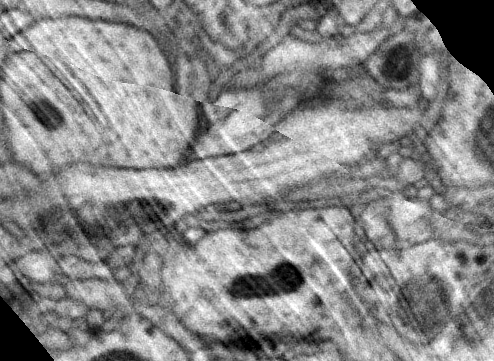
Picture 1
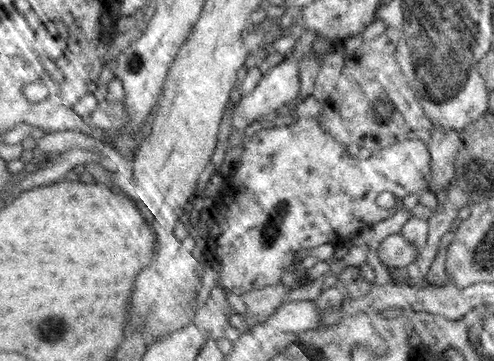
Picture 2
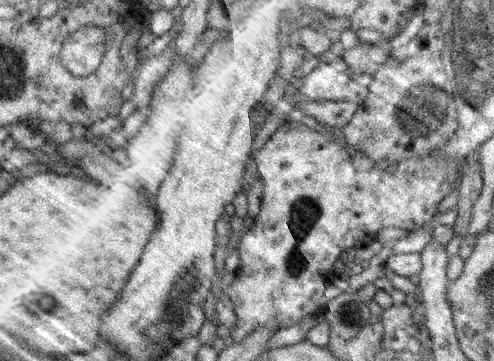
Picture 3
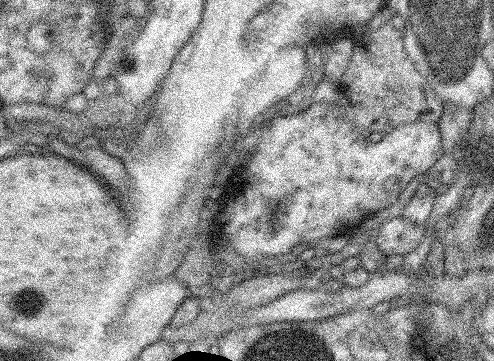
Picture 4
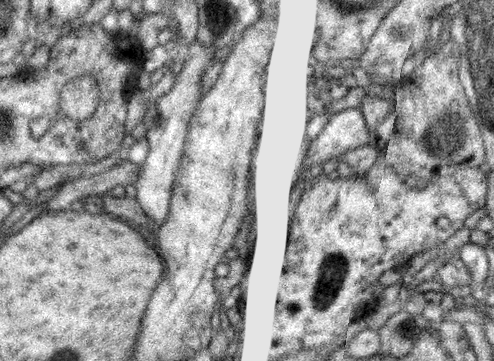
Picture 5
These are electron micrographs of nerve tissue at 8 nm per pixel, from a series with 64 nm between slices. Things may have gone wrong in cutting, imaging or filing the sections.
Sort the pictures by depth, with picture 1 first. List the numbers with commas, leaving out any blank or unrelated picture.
1, 3, 5, 2, 4

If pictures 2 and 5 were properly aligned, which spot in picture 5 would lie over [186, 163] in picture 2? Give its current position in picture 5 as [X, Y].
[217, 217]

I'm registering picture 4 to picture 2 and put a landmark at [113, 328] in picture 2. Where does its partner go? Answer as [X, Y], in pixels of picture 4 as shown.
[87, 303]

